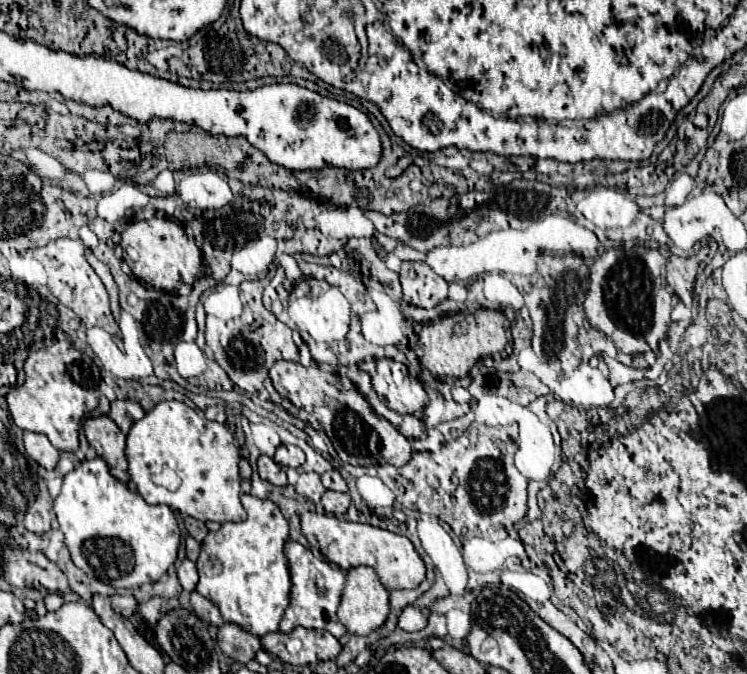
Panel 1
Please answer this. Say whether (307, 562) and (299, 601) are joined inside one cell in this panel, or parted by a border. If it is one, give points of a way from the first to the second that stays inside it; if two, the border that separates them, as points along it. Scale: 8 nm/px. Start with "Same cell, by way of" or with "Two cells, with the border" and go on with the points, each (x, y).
Same cell, by way of (301, 582)

